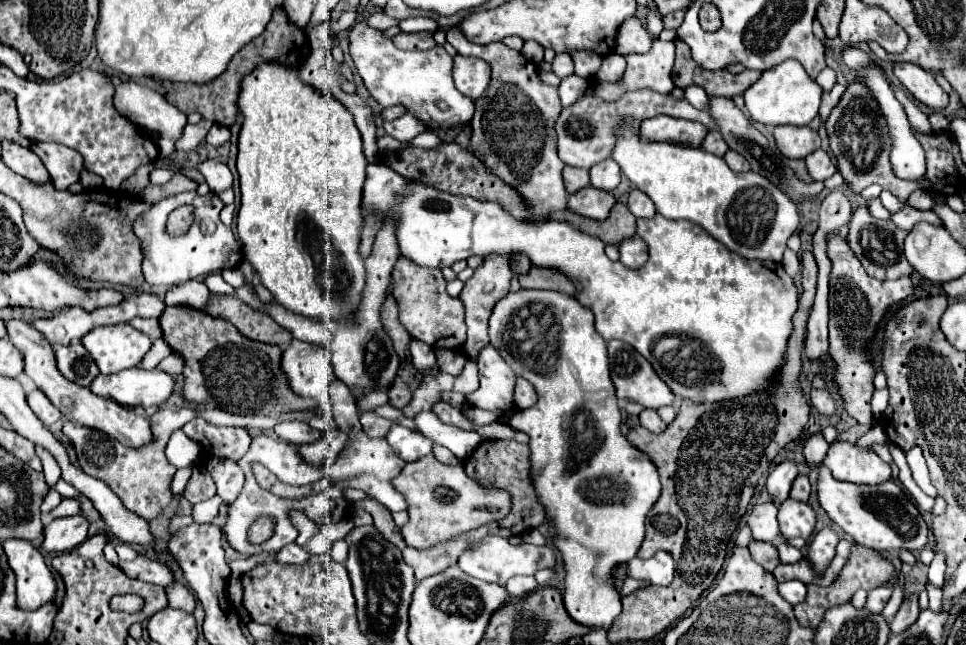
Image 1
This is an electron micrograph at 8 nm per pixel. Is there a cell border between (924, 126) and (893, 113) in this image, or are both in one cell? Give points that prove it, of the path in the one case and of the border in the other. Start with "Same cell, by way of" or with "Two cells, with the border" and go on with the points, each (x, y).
Two cells, with the border (890, 84), (896, 99), (900, 102), (908, 116), (910, 125), (915, 130)

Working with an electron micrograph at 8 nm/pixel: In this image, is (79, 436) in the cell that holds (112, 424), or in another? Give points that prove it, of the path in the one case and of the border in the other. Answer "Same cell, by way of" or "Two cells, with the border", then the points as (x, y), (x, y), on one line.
Two cells, with the border (65, 419), (72, 423), (104, 432), (109, 436), (115, 437), (124, 445), (138, 448), (146, 446), (153, 439), (148, 417)

